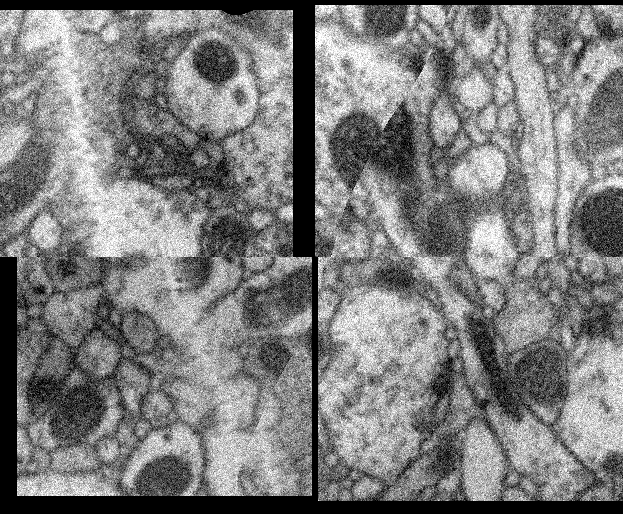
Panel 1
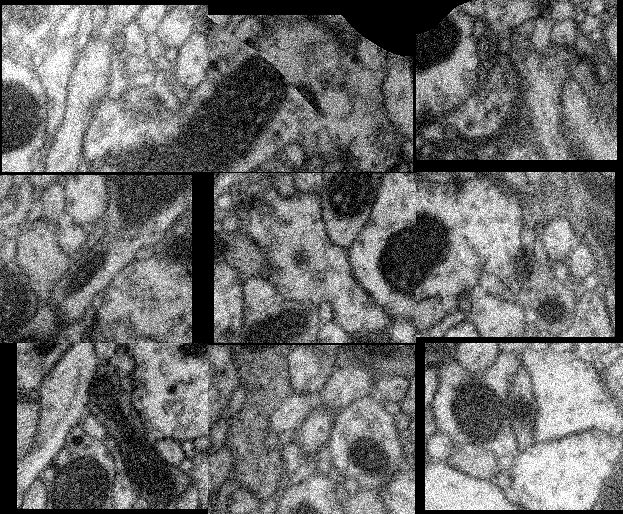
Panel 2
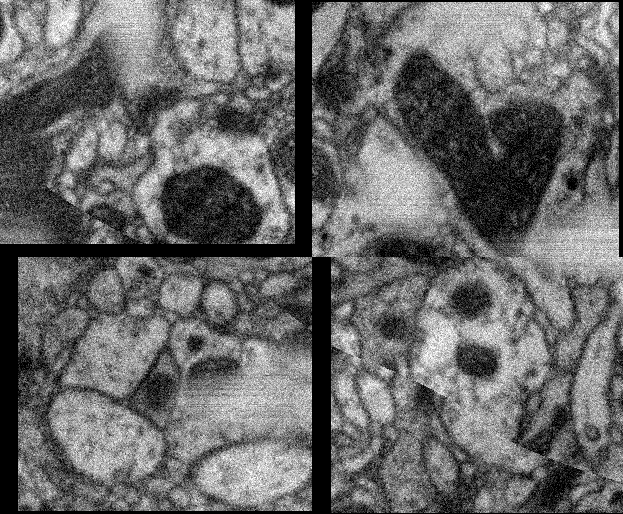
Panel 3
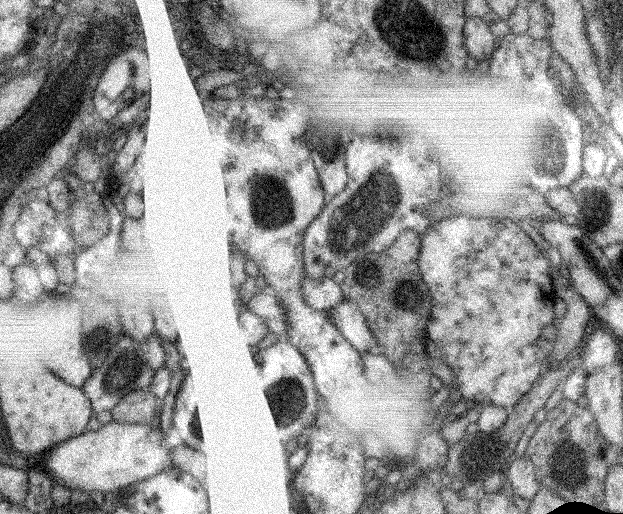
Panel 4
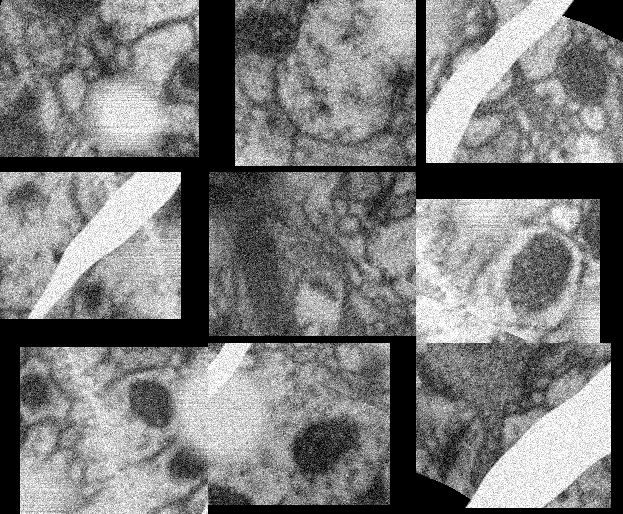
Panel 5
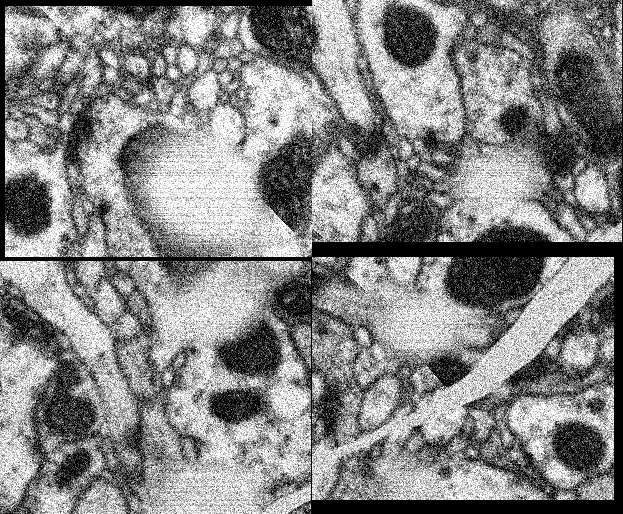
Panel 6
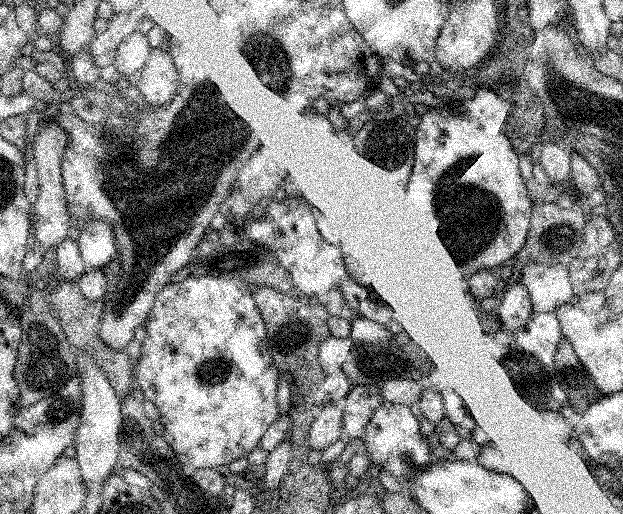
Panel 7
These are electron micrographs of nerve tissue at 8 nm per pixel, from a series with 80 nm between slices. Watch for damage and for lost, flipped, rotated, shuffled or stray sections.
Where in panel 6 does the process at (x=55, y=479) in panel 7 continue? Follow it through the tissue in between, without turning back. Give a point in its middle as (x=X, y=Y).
(x=100, y=513)

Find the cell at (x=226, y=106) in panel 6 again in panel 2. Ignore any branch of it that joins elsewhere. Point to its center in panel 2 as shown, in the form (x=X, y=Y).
(x=191, y=65)

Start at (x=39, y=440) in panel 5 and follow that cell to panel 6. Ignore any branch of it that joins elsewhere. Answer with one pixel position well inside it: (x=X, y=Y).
(x=578, y=347)

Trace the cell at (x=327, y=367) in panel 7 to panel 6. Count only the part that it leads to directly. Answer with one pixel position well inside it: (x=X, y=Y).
(x=370, y=364)

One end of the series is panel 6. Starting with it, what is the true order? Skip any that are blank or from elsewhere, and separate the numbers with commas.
6, 3, 7, 2, 1, 4, 5

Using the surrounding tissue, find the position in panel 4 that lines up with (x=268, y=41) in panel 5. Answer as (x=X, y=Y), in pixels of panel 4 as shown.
(x=407, y=289)

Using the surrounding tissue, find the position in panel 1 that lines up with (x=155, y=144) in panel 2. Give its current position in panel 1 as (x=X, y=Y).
(x=458, y=202)

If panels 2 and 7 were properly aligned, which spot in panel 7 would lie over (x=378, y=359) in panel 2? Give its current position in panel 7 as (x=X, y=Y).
(x=386, y=372)

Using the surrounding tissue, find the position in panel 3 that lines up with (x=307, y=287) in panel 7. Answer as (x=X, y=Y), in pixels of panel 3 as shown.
(x=370, y=275)

